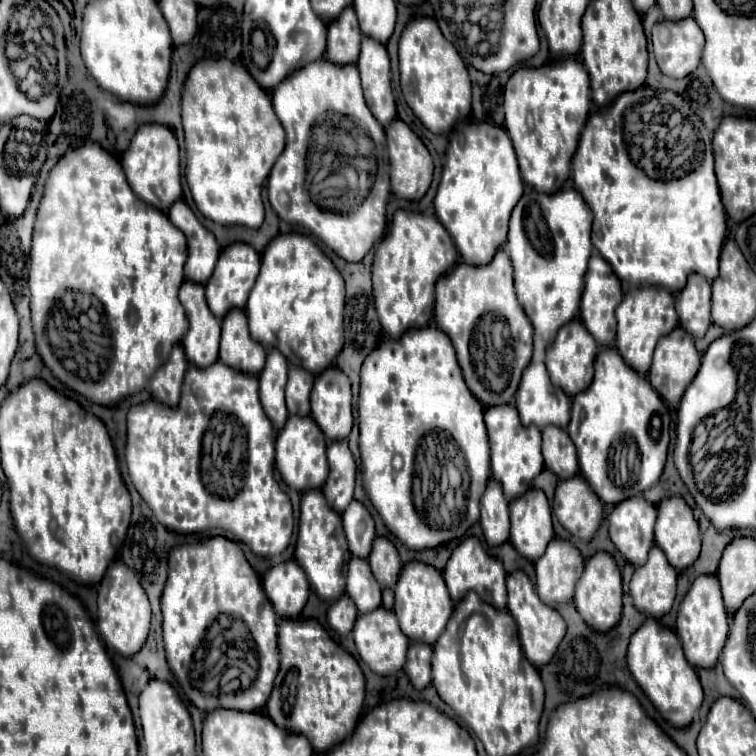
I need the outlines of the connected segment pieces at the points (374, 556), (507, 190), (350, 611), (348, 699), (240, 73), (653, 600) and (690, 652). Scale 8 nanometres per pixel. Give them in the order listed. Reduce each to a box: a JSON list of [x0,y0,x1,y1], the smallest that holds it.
[[368,537,402,587],[434,121,524,265],[328,593,356,635],[266,617,364,753],[182,59,286,227],[630,545,678,617],[676,575,728,667]]

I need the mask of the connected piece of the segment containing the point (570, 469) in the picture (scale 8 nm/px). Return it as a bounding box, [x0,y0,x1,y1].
[542,427,578,479]

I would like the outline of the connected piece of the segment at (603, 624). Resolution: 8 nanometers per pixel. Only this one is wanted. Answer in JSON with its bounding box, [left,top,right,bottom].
[574,551,622,631]

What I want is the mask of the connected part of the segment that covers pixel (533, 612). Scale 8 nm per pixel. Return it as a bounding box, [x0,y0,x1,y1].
[506,569,566,667]

